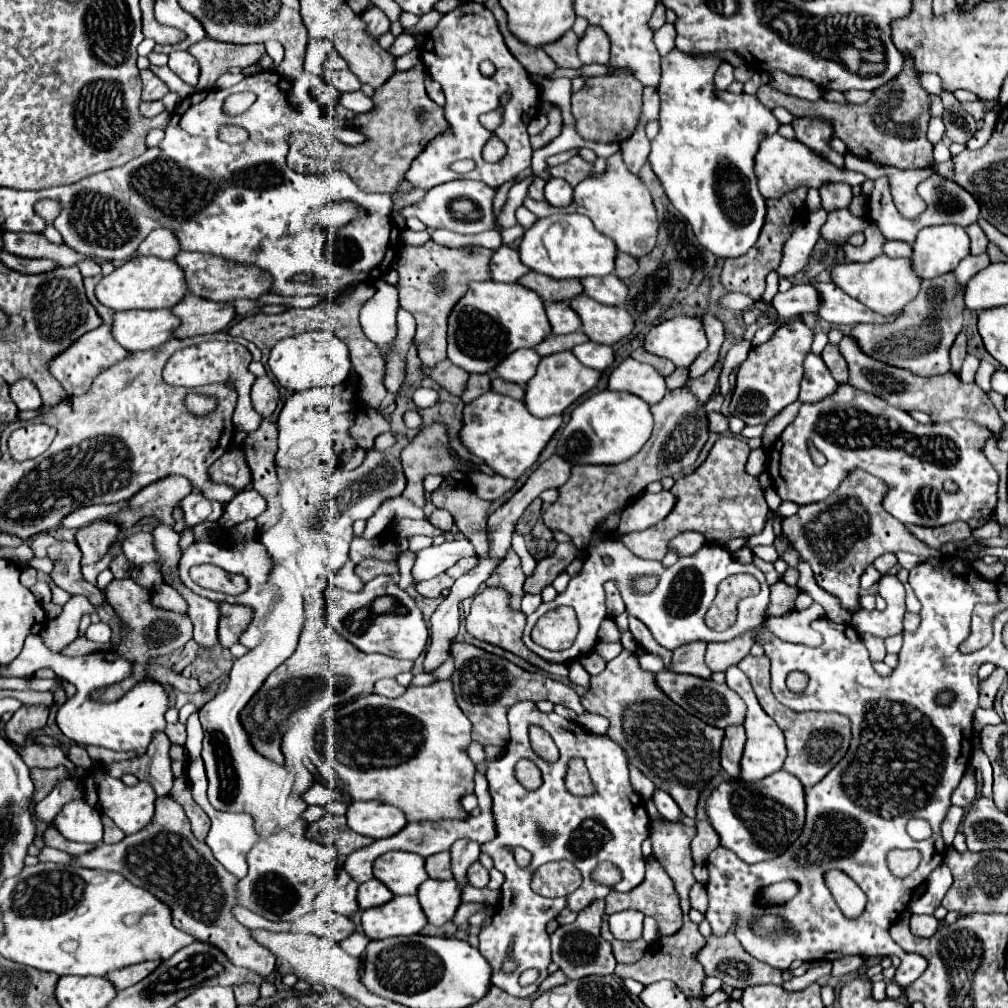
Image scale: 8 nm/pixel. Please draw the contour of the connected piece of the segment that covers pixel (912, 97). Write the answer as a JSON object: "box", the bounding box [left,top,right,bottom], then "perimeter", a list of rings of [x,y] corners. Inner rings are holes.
{"box":[757,54,933,170],"perimeter":[[[905,54],[905,66],[887,84],[875,88],[871,92],[871,98],[857,106],[857,104],[837,104],[837,102],[827,102],[825,98],[819,98],[815,102],[803,100],[791,94],[783,94],[775,90],[773,86],[765,84],[759,88],[757,98],[767,106],[783,106],[795,116],[821,116],[829,118],[835,126],[835,136],[841,138],[849,152],[871,160],[881,166],[895,166],[901,170],[907,168],[933,168],[933,144],[927,140],[927,122],[931,118],[929,114],[929,92],[919,84],[919,72],[915,70],[915,60]]]}

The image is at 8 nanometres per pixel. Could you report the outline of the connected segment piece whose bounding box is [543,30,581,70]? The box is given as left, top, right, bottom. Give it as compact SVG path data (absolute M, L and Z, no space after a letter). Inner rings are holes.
M573 30L565 32L565 38L559 38L557 44L545 44L545 52L555 60L559 68L581 68L581 60L577 58L577 34Z

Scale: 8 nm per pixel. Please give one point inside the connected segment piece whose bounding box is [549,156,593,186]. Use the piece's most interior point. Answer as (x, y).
(576, 170)

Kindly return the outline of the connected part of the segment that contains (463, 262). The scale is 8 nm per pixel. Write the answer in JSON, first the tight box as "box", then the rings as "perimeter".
{"box":[393,240,493,368],"perimeter":[[[429,240],[423,246],[403,246],[397,254],[399,260],[393,260],[393,268],[399,272],[399,306],[409,310],[417,320],[415,346],[425,366],[433,368],[437,362],[447,358],[447,318],[453,306],[465,296],[469,282],[491,278],[491,256],[493,250],[487,250],[483,246],[447,248]]]}

